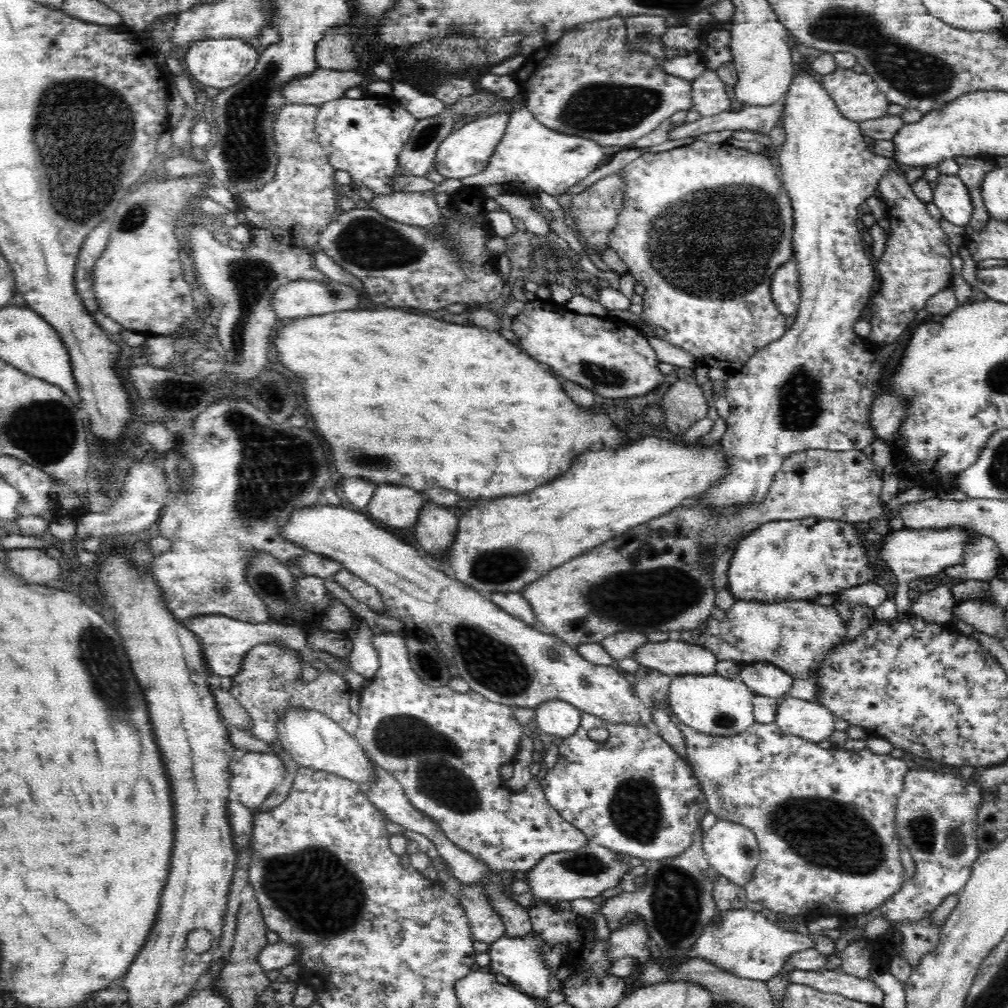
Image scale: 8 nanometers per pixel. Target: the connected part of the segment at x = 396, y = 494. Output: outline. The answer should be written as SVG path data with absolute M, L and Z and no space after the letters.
M382 484L377 486L367 508L372 517L384 520L390 526L404 528L415 525L426 500L424 492L406 486Z

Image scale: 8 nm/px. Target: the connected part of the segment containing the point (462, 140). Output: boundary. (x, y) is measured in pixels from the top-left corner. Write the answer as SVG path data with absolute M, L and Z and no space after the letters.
M508 110L498 111L486 118L480 118L464 124L459 130L452 131L442 142L434 160L434 167L444 178L456 178L461 180L466 176L480 174L486 170L490 156L495 154L496 147L506 134L506 126L510 122Z

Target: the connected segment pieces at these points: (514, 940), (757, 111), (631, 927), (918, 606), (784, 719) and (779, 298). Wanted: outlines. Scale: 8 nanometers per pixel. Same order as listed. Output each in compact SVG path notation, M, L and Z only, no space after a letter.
M534 931L520 937L504 933L496 941L489 944L487 953L490 955L490 972L495 975L501 973L509 979L517 990L528 994L530 997L538 997L545 1000L553 992L550 984L550 966L546 962L546 953L549 952L548 943Z
M783 98L770 106L746 105L742 110L724 111L676 127L672 126L669 140L695 138L699 134L719 130L749 130L768 135L770 130L780 126L782 112L784 112Z
M638 916L636 920L630 920L628 926L618 927L611 931L605 955L610 962L616 962L624 956L630 956L638 959L640 963L648 963L652 960L647 949L649 938L645 920Z
M950 587L929 588L912 601L911 616L940 626L954 622L953 608L957 601Z
M783 698L776 710L775 723L786 733L818 743L834 734L834 713L818 702Z
M795 258L781 264L771 278L773 303L785 316L795 316L800 308L801 291Z

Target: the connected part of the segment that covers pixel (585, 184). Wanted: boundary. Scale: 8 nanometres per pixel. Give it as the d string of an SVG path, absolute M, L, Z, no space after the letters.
M633 148L628 150L620 151L615 154L614 157L607 163L595 168L584 180L580 180L576 186L572 186L570 190L566 190L564 193L577 195L580 192L587 189L593 183L602 179L608 175L619 172L624 166L631 163L633 160L640 158L645 153L649 153L650 148Z

